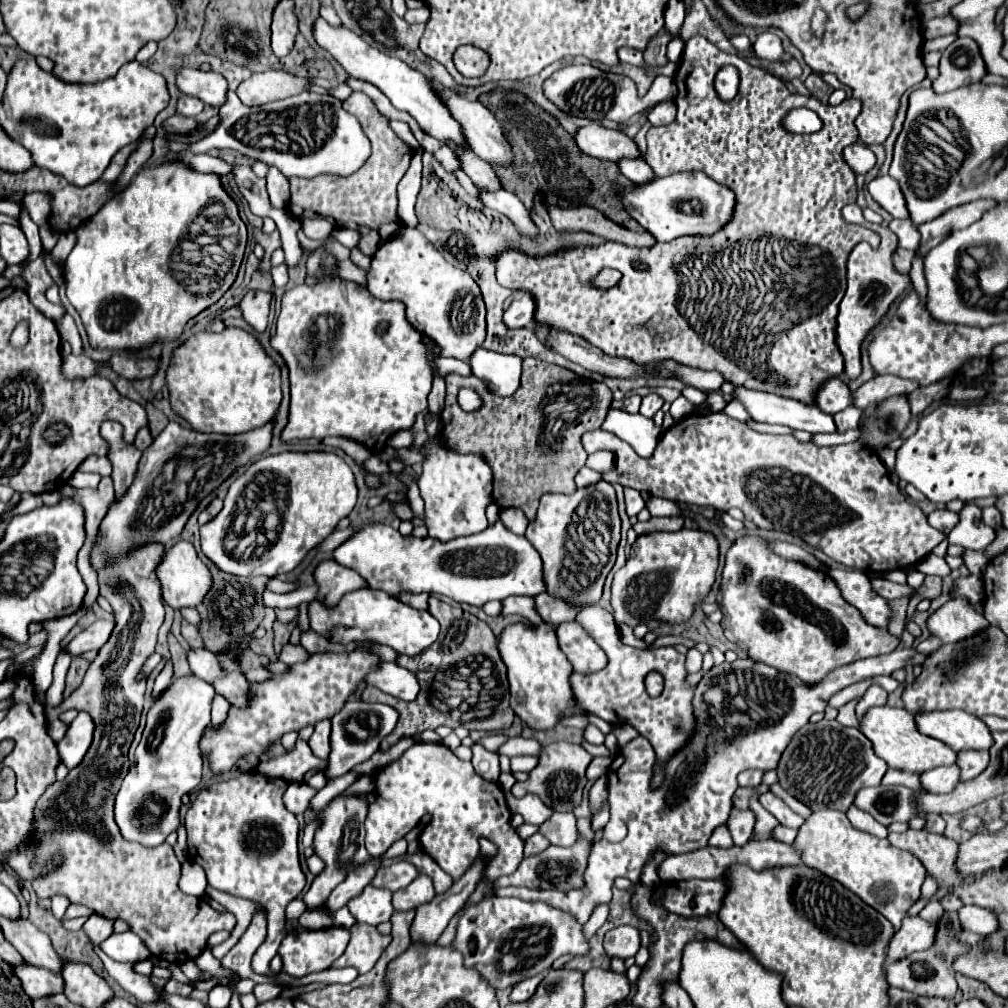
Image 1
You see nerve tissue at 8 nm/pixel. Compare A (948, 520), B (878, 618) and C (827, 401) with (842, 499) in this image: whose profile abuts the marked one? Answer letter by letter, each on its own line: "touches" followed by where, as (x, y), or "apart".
A: touches (935, 528)
B: touches (854, 569)
C: apart

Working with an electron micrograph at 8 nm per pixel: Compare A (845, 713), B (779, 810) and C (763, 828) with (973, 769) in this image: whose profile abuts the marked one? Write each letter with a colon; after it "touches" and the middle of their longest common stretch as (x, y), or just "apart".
A: apart
B: apart
C: apart

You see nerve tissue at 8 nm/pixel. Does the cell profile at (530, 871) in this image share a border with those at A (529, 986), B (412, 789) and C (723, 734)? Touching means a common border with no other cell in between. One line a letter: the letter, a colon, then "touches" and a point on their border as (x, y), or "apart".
A: apart
B: touches (509, 873)
C: touches (553, 889)

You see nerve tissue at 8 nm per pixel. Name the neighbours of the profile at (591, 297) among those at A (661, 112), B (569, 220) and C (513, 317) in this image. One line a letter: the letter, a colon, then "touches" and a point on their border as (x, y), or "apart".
A: touches (675, 106)
B: touches (629, 245)
C: touches (533, 304)

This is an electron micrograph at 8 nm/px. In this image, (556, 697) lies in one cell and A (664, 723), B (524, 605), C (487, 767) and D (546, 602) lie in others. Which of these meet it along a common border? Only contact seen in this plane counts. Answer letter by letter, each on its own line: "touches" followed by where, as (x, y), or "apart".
A: touches (585, 710)
B: touches (534, 624)
C: apart
D: touches (548, 622)

